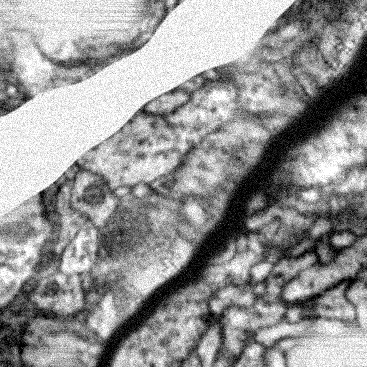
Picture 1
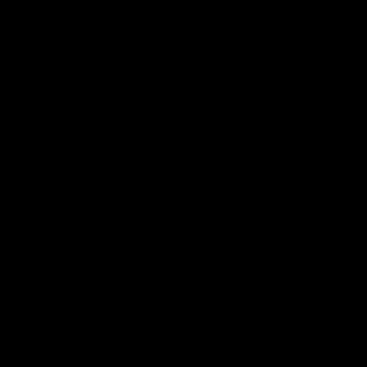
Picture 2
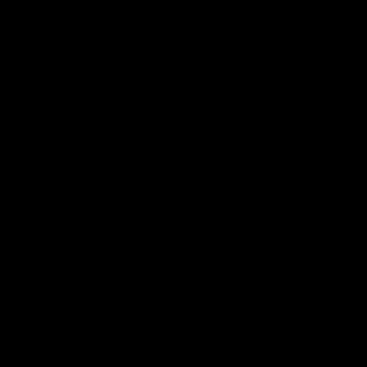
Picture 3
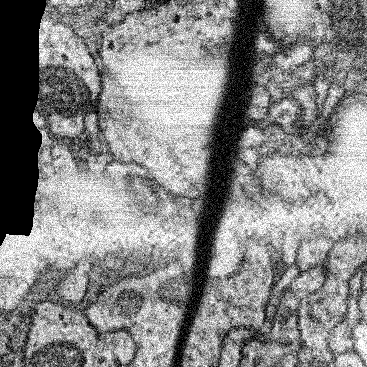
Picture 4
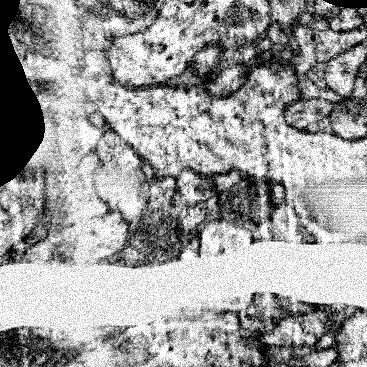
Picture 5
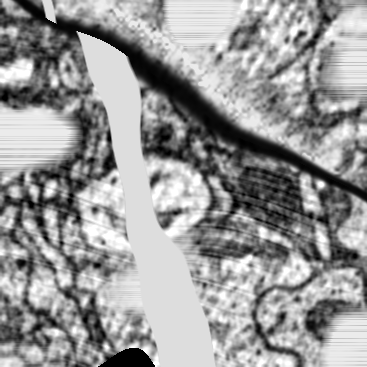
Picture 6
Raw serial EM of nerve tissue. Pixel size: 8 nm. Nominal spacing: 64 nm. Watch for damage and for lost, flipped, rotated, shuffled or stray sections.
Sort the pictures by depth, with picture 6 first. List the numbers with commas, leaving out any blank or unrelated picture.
6, 4, 1, 5

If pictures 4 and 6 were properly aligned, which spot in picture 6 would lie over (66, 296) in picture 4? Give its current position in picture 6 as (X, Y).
(335, 263)

